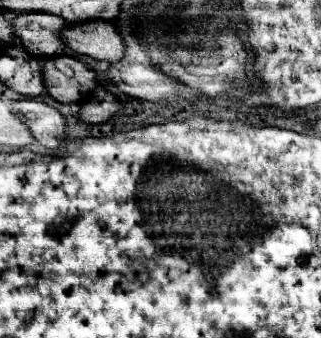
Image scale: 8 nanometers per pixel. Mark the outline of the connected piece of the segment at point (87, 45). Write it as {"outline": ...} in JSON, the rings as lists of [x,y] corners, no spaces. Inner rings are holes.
{"outline":[[[94,21],[94,23],[76,23],[70,27],[70,49],[78,55],[88,55],[96,61],[118,63],[122,59],[122,39],[114,23]]]}

